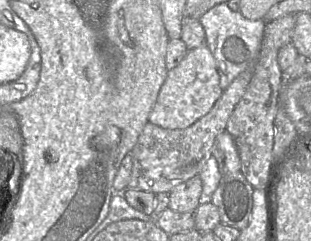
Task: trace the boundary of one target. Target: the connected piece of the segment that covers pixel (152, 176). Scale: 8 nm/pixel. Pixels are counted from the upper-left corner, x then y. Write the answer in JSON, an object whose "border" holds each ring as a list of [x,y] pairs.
{"border":[[[254,68],[243,71],[223,90],[212,109],[185,129],[165,129],[147,122],[130,152],[132,171],[127,188],[155,195],[169,193],[177,185],[199,175],[206,161],[212,156],[216,137],[226,130],[228,119],[246,92],[253,73]]]}

